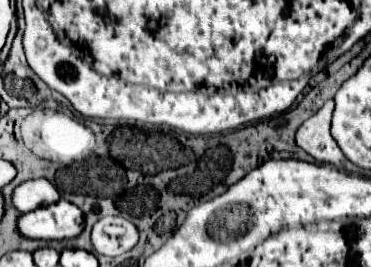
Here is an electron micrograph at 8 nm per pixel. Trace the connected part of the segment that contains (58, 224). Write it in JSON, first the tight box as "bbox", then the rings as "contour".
{"bbox":[19,198,83,240],"contour":[[[61,198],[51,206],[23,214],[19,218],[19,232],[27,238],[67,240],[77,238],[83,232],[83,222],[83,212]]]}

